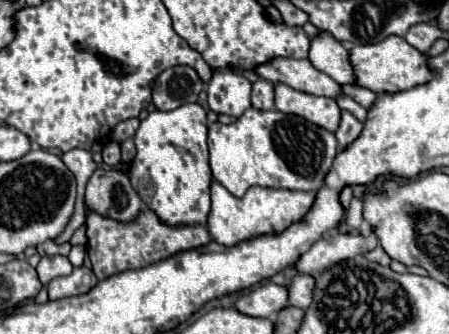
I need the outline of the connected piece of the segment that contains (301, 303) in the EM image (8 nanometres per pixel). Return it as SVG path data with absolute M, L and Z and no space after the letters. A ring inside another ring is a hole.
M295 275L289 285L289 305L307 309L311 305L311 297L315 291L315 279L311 275Z

